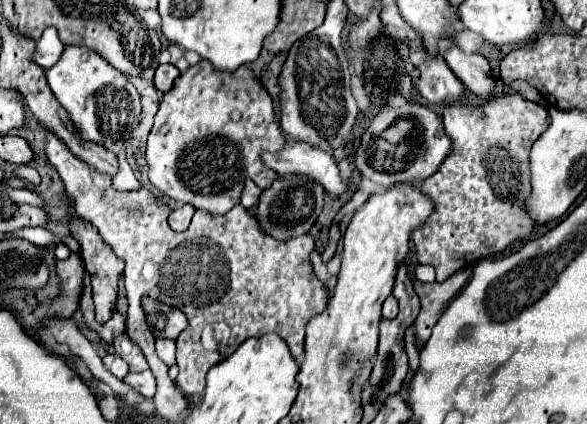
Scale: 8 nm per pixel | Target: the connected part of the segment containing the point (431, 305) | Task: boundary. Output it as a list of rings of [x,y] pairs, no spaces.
[[[460,269],[456,271],[448,281],[444,283],[420,283],[414,273],[410,273],[410,281],[414,283],[414,291],[420,297],[422,309],[420,315],[414,321],[414,329],[410,327],[406,333],[406,351],[408,351],[408,365],[410,371],[416,373],[418,365],[418,351],[414,347],[414,339],[426,341],[432,333],[432,327],[436,325],[436,319],[440,319],[440,313],[444,313],[446,305],[450,305],[452,297],[460,293],[460,289],[466,285],[472,269]]]

